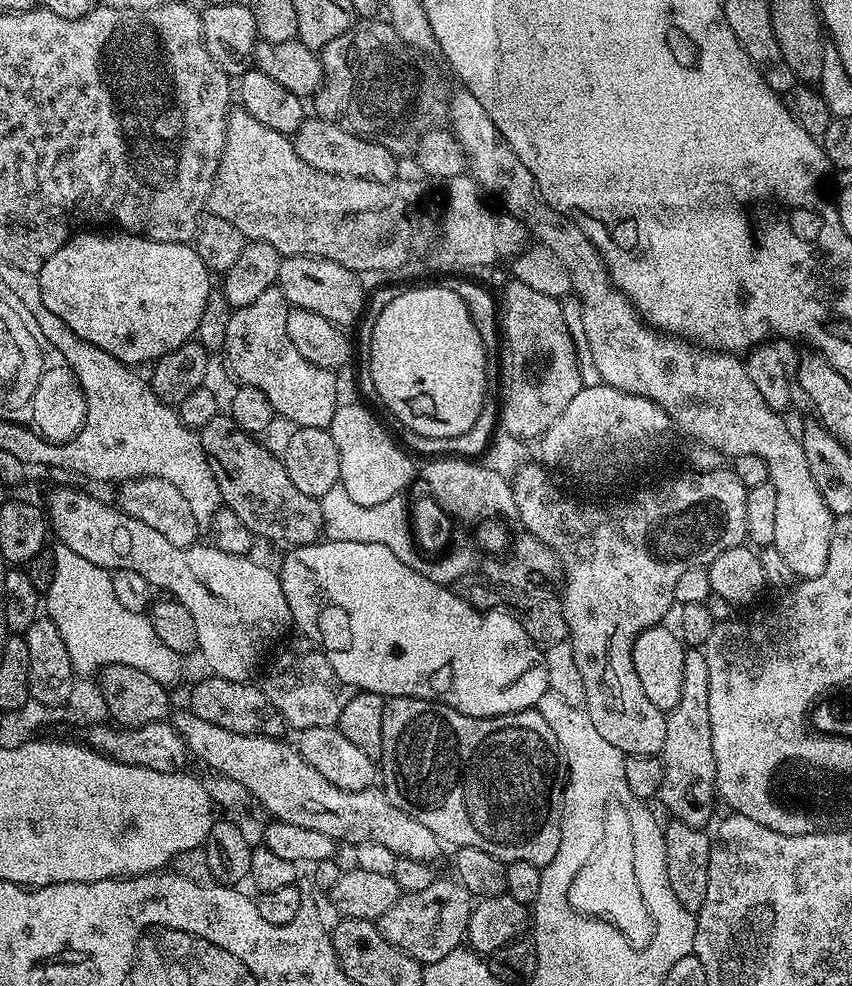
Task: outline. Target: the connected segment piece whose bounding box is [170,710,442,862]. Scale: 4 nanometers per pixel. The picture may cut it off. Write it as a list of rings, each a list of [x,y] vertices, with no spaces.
[[[183,710],[184,712],[173,711],[170,716],[170,722],[178,730],[178,734],[184,739],[188,746],[189,753],[193,757],[196,756],[202,760],[213,773],[233,779],[234,782],[240,782],[242,786],[249,792],[251,799],[257,804],[260,803],[266,811],[269,812],[269,817],[281,820],[282,822],[290,822],[290,826],[306,826],[306,830],[319,830],[321,834],[330,834],[332,839],[337,842],[345,840],[348,846],[355,846],[362,842],[379,842],[381,846],[387,848],[396,855],[396,857],[409,856],[415,860],[427,860],[429,862],[435,861],[435,856],[439,854],[440,848],[442,849],[442,841],[437,838],[433,832],[426,830],[426,826],[422,826],[422,822],[418,822],[418,818],[410,818],[410,814],[406,814],[406,810],[398,810],[398,806],[394,806],[394,802],[390,802],[390,798],[385,794],[383,787],[373,786],[366,790],[354,790],[347,792],[338,786],[334,786],[334,782],[326,782],[326,778],[322,778],[322,774],[318,774],[318,770],[314,770],[314,766],[310,766],[310,762],[306,762],[300,757],[299,751],[295,747],[292,748],[288,744],[283,744],[283,739],[275,736],[247,736],[246,734],[234,734],[234,730],[222,730],[222,726],[214,726],[214,722],[206,722],[206,718],[198,718],[192,711]]]

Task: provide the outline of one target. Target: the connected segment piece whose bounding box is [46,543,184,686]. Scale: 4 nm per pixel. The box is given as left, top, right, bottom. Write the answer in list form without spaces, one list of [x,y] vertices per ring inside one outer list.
[[[57,543],[51,551],[54,554],[54,582],[50,582],[50,590],[46,594],[46,616],[54,622],[54,626],[58,626],[66,642],[73,673],[96,674],[111,664],[125,664],[150,674],[150,678],[165,686],[178,683],[184,672],[184,664],[180,661],[183,660],[181,653],[170,650],[170,646],[162,646],[162,641],[158,634],[154,634],[154,626],[148,621],[147,615],[125,610],[118,603],[118,598],[114,595],[112,572],[107,568],[94,566],[94,562],[86,562],[86,558],[74,554],[74,550],[70,550],[65,544]]]

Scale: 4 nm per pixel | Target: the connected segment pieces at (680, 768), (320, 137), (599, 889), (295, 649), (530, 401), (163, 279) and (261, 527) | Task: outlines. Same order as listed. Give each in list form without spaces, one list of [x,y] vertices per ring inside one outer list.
[[[688,648],[682,662],[682,698],[678,698],[678,706],[666,714],[666,742],[662,753],[664,777],[658,800],[664,803],[671,819],[702,829],[713,823],[712,811],[718,805],[714,748],[710,746],[709,698],[710,674],[706,658],[700,648]]]
[[[305,119],[304,125],[294,133],[294,143],[298,158],[302,158],[302,162],[314,166],[314,170],[322,170],[326,174],[377,180],[378,182],[397,179],[396,164],[398,164],[398,160],[390,150],[386,150],[386,146],[378,146],[378,142],[358,138],[325,120]]]
[[[609,799],[604,811],[604,825],[601,838],[596,845],[594,854],[589,857],[586,866],[574,874],[574,882],[570,882],[568,901],[574,911],[583,916],[594,916],[598,920],[605,920],[607,924],[615,926],[620,933],[637,948],[645,948],[656,937],[656,921],[653,909],[644,901],[644,892],[640,889],[640,880],[636,877],[638,869],[638,833],[634,827],[634,817],[627,807],[623,808],[621,801]]]
[[[303,634],[297,637],[297,640],[285,639],[275,649],[276,657],[267,661],[268,669],[266,664],[262,681],[266,698],[274,702],[274,710],[282,714],[289,729],[303,730],[318,726],[331,728],[339,725],[342,706],[350,702],[353,689],[340,681],[338,674],[334,674],[334,666],[330,666],[324,651],[310,637]]]
[[[514,278],[509,279],[504,284],[502,291],[498,296],[498,315],[500,317],[500,334],[502,337],[502,347],[500,349],[500,367],[498,369],[498,381],[500,380],[500,388],[498,387],[498,395],[500,398],[500,414],[499,423],[502,425],[503,431],[507,435],[515,436],[521,442],[535,441],[544,435],[546,430],[550,430],[550,425],[556,421],[558,414],[562,414],[562,410],[566,410],[566,405],[574,399],[574,394],[578,394],[580,389],[580,371],[578,370],[578,358],[576,357],[576,347],[570,338],[569,317],[564,317],[564,312],[560,309],[562,306],[560,300],[550,298],[546,294],[538,294],[538,290],[533,290],[531,286],[526,286],[522,282],[518,282]]]
[[[119,230],[77,231],[60,249],[50,254],[50,258],[46,258],[38,279],[42,302],[50,314],[62,318],[78,338],[98,346],[98,350],[104,350],[129,366],[161,360],[170,354],[170,350],[178,350],[178,346],[193,339],[207,296],[214,290],[213,273],[208,271],[202,258],[198,258],[191,243],[154,242]]]
[[[218,414],[206,422],[206,426],[199,428],[202,450],[210,462],[210,470],[214,474],[214,482],[218,482],[218,490],[223,507],[234,510],[238,518],[242,518],[243,524],[252,531],[253,537],[264,540],[273,540],[283,546],[299,546],[302,544],[315,544],[321,539],[324,519],[317,497],[310,494],[302,494],[302,490],[294,487],[294,482],[284,469],[283,459],[272,452],[264,452],[259,444],[259,439],[253,438],[247,432],[239,428],[228,414]]]

